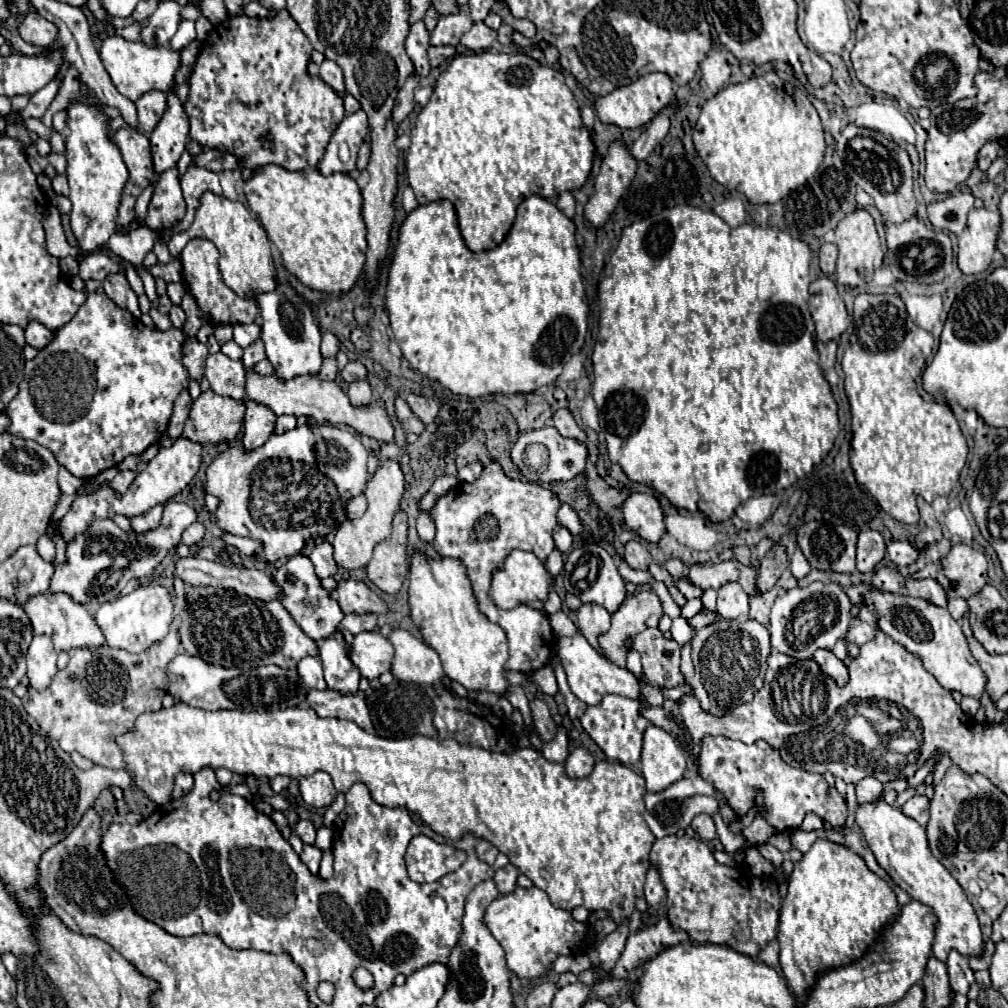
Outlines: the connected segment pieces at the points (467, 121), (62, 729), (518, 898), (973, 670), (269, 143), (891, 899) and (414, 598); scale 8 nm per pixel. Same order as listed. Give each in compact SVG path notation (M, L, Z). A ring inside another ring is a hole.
M484 51L480 55L474 53L474 55L466 55L466 57L464 55L454 57L450 67L438 77L428 105L420 111L420 115L414 123L412 147L410 147L408 157L406 157L406 169L408 169L408 183L412 181L412 189L414 189L420 205L426 205L426 203L436 201L436 199L448 199L454 205L458 221L460 221L462 239L466 241L470 251L478 253L478 251L494 249L504 241L504 237L508 235L508 231L514 223L514 211L516 211L518 203L528 193L530 195L540 195L540 197L550 199L550 201L556 201L560 193L580 189L590 175L592 159L594 159L594 143L590 139L588 129L584 127L584 123L580 119L580 107L578 107L572 91L568 89L568 85L564 81L564 75L560 71L548 67L548 65L538 63L536 59L532 59L528 55L522 55L522 53L490 53L490 51Z
M176 627L166 635L164 643L156 643L156 647L142 653L128 653L108 645L96 651L72 649L68 667L56 673L52 685L46 691L28 689L22 697L22 705L66 753L78 751L96 765L126 769L124 755L120 747L112 743L112 735L128 731L134 719L144 711L158 711L162 707L160 701L168 691L168 683L164 683L164 663L168 663L172 655L178 655L178 651L182 651L182 645Z
M516 887L512 893L496 897L484 911L484 923L502 945L508 971L520 979L542 977L556 957L580 955L592 947L592 939L588 937L590 927L576 921L570 911L552 907L548 895L538 887Z
M866 583L852 585L846 589L846 595L852 603L874 603L876 611L880 611L880 629L908 647L908 651L920 655L924 667L932 671L932 675L938 679L938 683L948 691L958 691L962 695L982 699L986 695L986 675L972 657L968 649L968 641L960 629L960 623L954 621L948 613L948 609L936 607L924 599L914 599L908 595L896 595L896 593L882 593L882 591L870 591Z
M286 9L266 19L236 15L218 23L202 43L188 77L190 93L184 103L184 111L190 121L190 139L198 141L202 147L238 155L242 165L248 169L258 169L268 163L280 165L288 171L316 167L330 143L330 137L344 119L344 105L342 97L332 87L328 87L320 77L312 77L308 73L306 65L310 61L310 53L312 45L308 37Z
M816 839L810 851L806 851L802 859L794 863L794 871L788 879L788 895L782 901L778 919L780 965L796 999L804 1001L818 973L860 959L860 955L864 955L864 951L874 943L878 931L896 919L898 911L900 907L892 887L876 873L872 873L858 853L850 851L846 845L838 845L828 839Z
M414 553L410 559L410 617L422 639L438 651L442 667L452 681L458 681L468 691L490 691L506 695L510 683L504 663L508 659L508 641L504 631L488 623L476 611L468 575L456 559L430 559L424 553Z

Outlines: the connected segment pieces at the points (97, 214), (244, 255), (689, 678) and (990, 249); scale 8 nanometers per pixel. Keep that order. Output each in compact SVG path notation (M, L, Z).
M86 95L80 101L66 107L68 135L66 135L66 177L70 185L72 201L72 231L78 239L82 251L94 251L116 233L118 205L122 199L122 189L128 181L128 169L120 155L118 145L112 141L110 119L98 109L98 105L88 105Z
M204 193L200 197L200 207L196 211L196 219L192 227L188 229L188 235L206 239L216 245L220 251L220 271L224 277L224 283L240 297L254 299L260 293L270 293L276 289L276 269L272 261L272 249L268 235L258 219L240 203L240 201L228 201L222 195Z
M720 619L696 631L694 639L682 647L680 671L684 681L692 687L694 697L700 701L700 707L710 715L720 717L726 715L726 711L752 701L754 693L762 687L768 655L770 635L762 623L752 619L746 623Z
M972 209L968 213L968 227L958 237L958 267L966 275L982 273L990 267L996 251L996 237L1000 233L1002 217L996 211Z

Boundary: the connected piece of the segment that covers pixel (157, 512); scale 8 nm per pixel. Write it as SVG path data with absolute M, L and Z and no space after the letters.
M156 505L152 511L148 511L148 515L138 515L136 519L130 519L132 529L134 529L136 533L148 533L148 531L156 529L156 527L160 525L162 511L164 511L164 507L162 507L162 505Z

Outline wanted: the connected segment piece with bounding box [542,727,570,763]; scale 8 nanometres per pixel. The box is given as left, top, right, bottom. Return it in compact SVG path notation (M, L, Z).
M560 727L556 739L554 739L552 743L546 743L546 745L542 747L542 755L544 755L548 761L552 761L552 763L564 763L566 757L568 757L568 753L570 753L570 751L568 751L568 737L566 737L564 727Z

